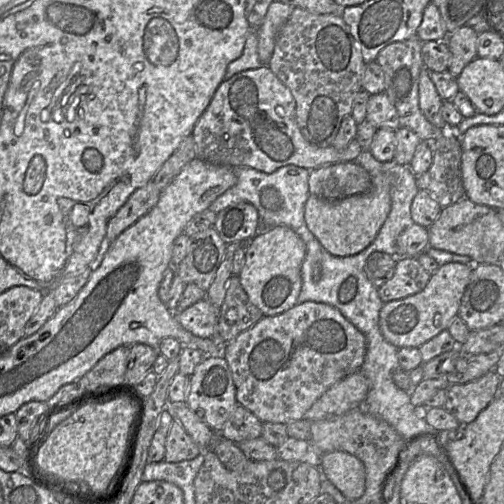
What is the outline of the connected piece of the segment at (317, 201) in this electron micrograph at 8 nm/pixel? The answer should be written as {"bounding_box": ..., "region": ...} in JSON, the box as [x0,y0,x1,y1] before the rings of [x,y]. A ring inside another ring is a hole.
{"bounding_box":[304,174,391,256],"region":[[[376,174],[372,189],[341,200],[326,200],[310,195],[305,203],[304,219],[309,231],[325,250],[335,256],[351,256],[364,250],[375,239],[391,210],[388,177]]]}

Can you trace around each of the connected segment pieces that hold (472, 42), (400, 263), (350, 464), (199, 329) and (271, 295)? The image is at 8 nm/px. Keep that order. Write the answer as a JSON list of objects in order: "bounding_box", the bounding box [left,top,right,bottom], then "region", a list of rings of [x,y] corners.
[{"bounding_box":[446,25,478,78],"region":[[[464,25],[446,38],[450,50],[448,71],[454,77],[457,78],[463,69],[478,57],[478,35],[471,27]]]},{"bounding_box":[378,257,431,303],"region":[[[397,257],[393,277],[378,288],[381,300],[386,303],[414,295],[422,291],[431,273],[426,271],[417,258]]]},{"bounding_box":[320,451,365,500],"region":[[[345,451],[322,454],[320,471],[349,500],[360,498],[365,491],[365,466]]]},{"bounding_box":[174,298,220,339],"region":[[[204,298],[181,312],[174,312],[175,318],[184,329],[201,338],[219,339],[217,324],[220,309]]]},{"bounding_box":[239,226,306,316],"region":[[[276,226],[256,235],[247,245],[245,263],[239,274],[240,283],[249,300],[264,316],[281,314],[297,304],[302,287],[301,266],[306,245],[287,226]]]}]

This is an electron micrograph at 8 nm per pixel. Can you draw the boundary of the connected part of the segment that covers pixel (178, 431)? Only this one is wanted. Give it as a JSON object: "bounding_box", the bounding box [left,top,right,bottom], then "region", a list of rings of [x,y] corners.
{"bounding_box":[163,420,202,463],"region":[[[174,420],[166,437],[163,461],[176,463],[191,460],[202,452],[182,425],[177,420]]]}

